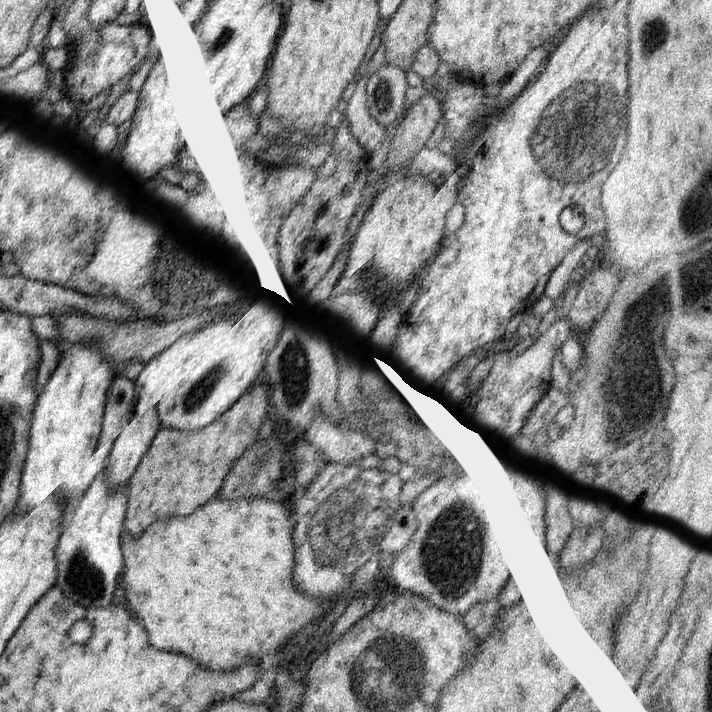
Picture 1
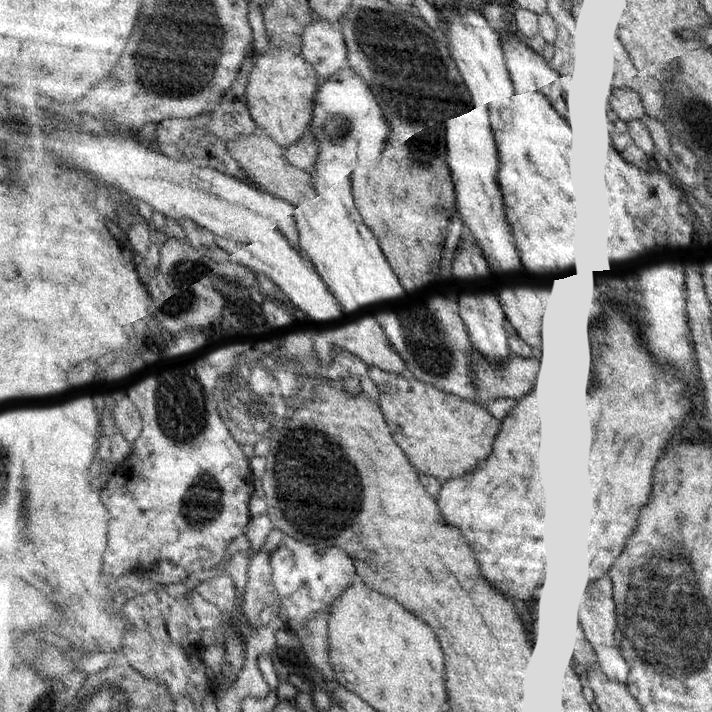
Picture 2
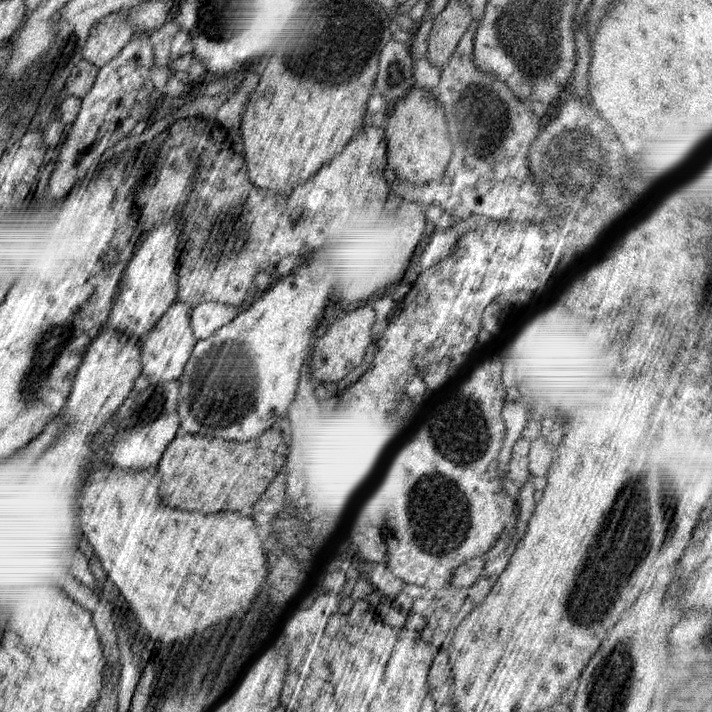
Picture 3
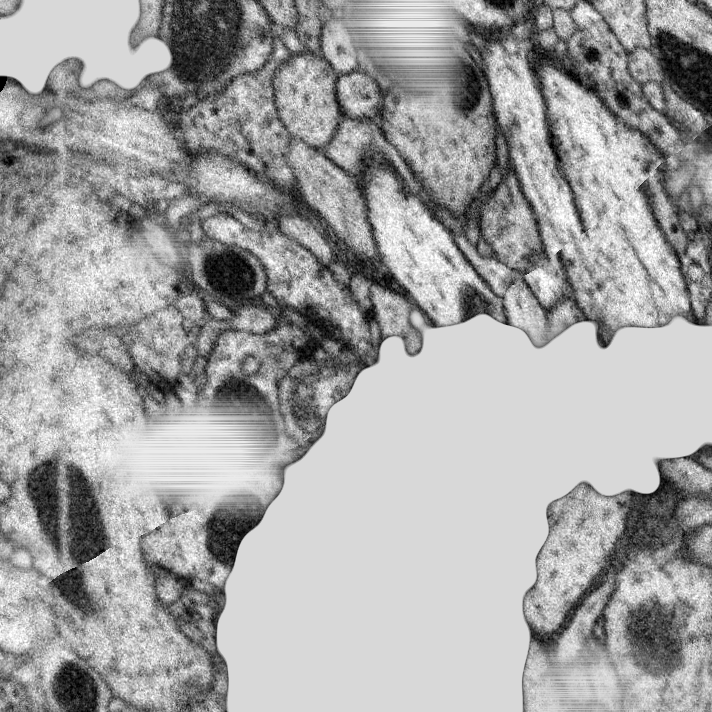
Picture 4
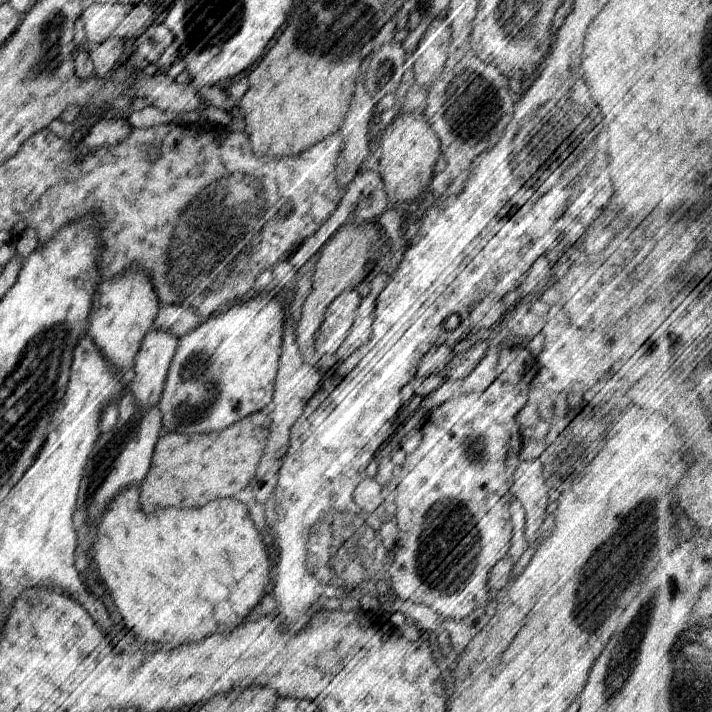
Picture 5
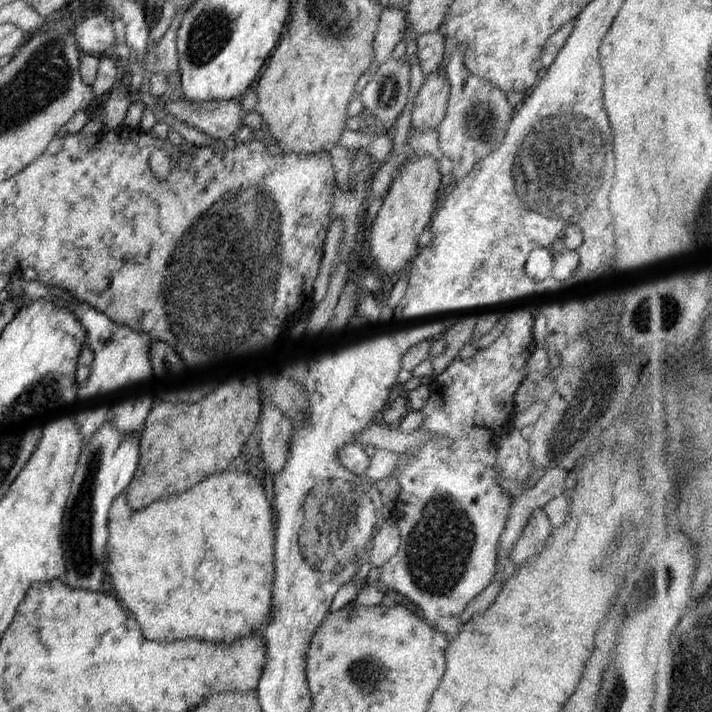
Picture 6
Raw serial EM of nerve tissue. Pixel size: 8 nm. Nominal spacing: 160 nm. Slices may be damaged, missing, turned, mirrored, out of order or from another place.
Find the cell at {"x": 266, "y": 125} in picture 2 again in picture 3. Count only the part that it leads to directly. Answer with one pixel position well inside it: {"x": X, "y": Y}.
{"x": 418, "y": 142}

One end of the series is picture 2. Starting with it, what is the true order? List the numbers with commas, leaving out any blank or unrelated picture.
2, 4, 3, 5, 6, 1

